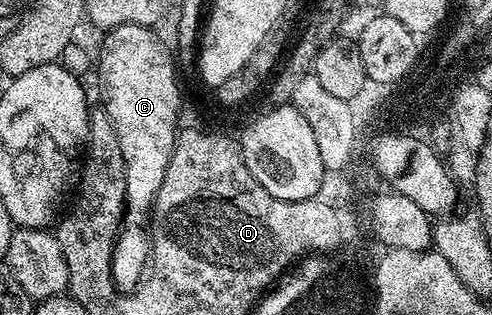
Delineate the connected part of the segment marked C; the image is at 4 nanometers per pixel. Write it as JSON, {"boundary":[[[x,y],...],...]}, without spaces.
{"boundary":[[[122,25],[110,30],[107,37],[97,49],[97,73],[103,80],[103,101],[107,117],[113,123],[113,131],[117,135],[117,143],[121,143],[121,155],[125,159],[125,179],[127,180],[127,200],[130,202],[123,211],[123,224],[119,236],[115,238],[115,250],[111,253],[111,278],[115,280],[115,288],[130,291],[144,284],[145,274],[153,252],[153,237],[149,226],[153,221],[152,202],[157,191],[161,191],[161,183],[165,179],[165,171],[171,162],[175,150],[175,139],[180,130],[179,115],[179,77],[175,74],[177,57],[172,46],[153,35],[147,25]]]}

